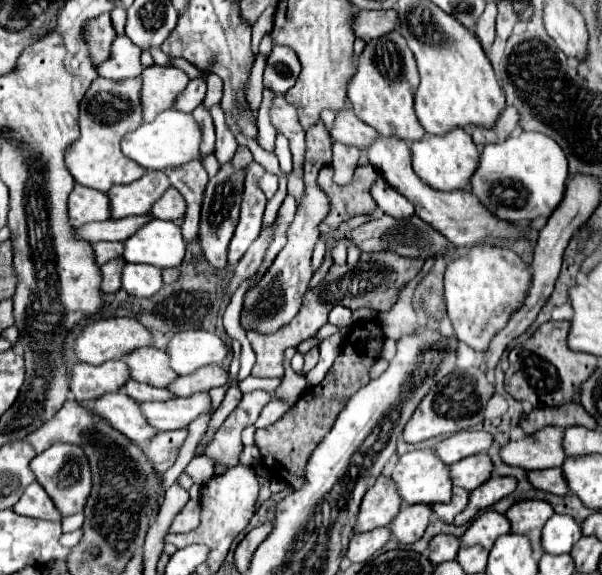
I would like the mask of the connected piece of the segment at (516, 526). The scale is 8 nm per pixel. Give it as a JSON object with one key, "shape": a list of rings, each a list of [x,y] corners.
{"shape":[[[522,500],[516,502],[508,512],[508,520],[512,524],[512,532],[514,534],[522,534],[530,538],[530,546],[534,550],[536,556],[542,554],[540,548],[540,534],[542,534],[542,526],[546,524],[546,520],[554,514],[552,506],[544,500]]]}

